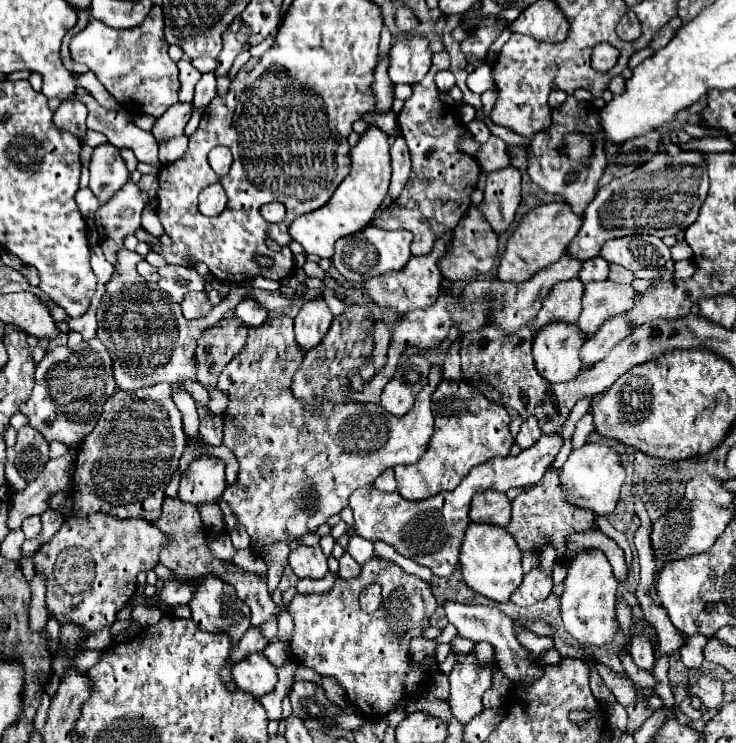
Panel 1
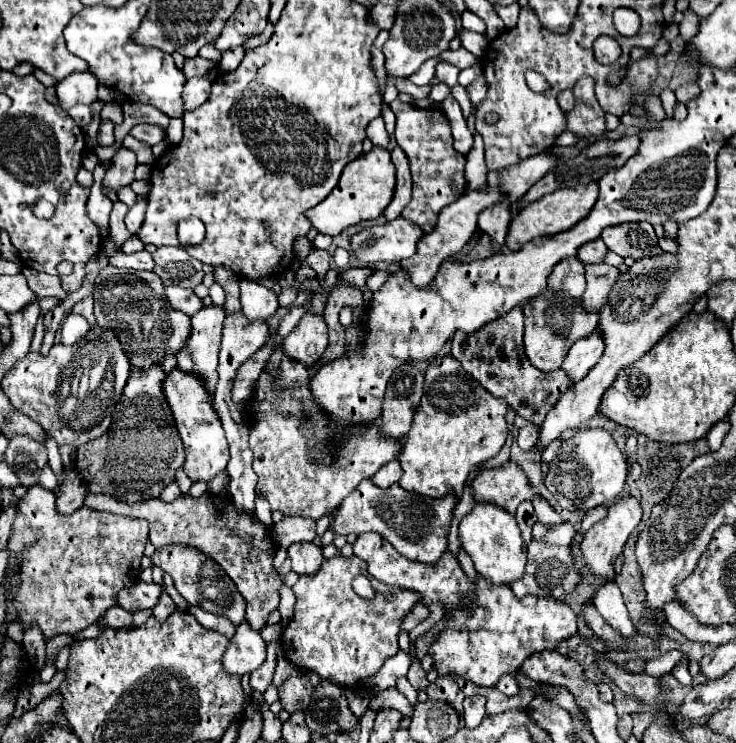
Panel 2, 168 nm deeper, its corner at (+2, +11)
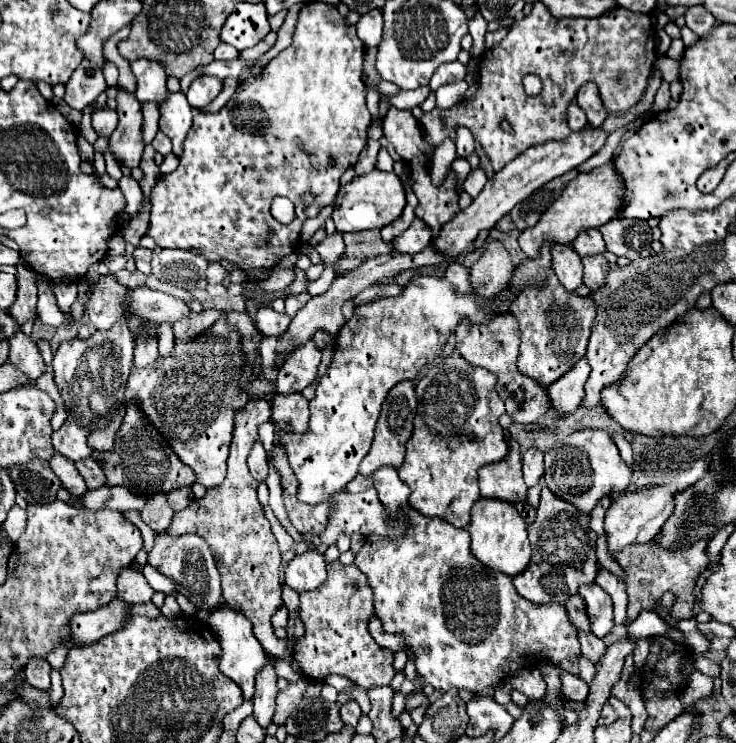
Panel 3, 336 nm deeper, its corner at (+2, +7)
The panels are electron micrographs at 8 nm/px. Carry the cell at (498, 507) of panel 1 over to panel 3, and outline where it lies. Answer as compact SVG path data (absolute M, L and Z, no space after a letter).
M511 442L513 454L501 462L487 464L479 470L479 490L483 498L499 498L505 502L527 502L527 486L521 476L519 446Z

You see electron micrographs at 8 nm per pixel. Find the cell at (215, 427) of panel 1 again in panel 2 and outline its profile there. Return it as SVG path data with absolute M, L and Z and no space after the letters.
M219 306L201 308L191 316L191 336L177 352L177 366L187 372L199 374L213 394L217 384L217 352L221 344L221 328L225 320L225 310Z

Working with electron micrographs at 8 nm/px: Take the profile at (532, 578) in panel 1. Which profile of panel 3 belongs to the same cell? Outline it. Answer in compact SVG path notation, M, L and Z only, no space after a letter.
M547 486L541 490L541 504L537 508L535 522L527 528L529 540L531 540L531 562L523 574L513 576L513 584L517 592L535 602L535 604L565 604L571 596L577 594L581 584L593 584L597 578L597 558L595 558L595 540L597 534L589 528L589 516L577 514L573 504L557 498Z

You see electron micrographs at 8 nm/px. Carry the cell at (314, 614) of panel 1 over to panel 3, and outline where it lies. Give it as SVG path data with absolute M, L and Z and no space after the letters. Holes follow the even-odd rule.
M339 560L327 564L327 580L315 588L315 590L307 590L299 594L301 600L301 608L299 608L299 618L303 620L305 626L305 636L301 636L295 642L293 648L293 658L297 660L297 664L301 666L303 674L309 680L323 680L329 674L341 674L347 676L349 680L353 680L357 686L363 688L371 688L371 686L385 686L393 680L395 668L393 668L393 650L381 648L373 636L369 634L369 618L375 616L375 608L373 608L373 590L367 584L367 576L355 566L355 564L341 564ZM353 584L357 584L359 588L355 590Z

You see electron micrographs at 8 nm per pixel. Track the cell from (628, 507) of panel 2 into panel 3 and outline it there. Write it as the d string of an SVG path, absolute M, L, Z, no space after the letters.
M705 454L695 462L695 466L691 470L681 472L681 474L673 472L669 478L663 480L661 486L651 484L639 492L627 492L627 494L619 496L605 514L605 536L607 536L609 554L615 556L625 546L631 546L635 542L651 542L657 536L657 532L661 530L661 526L665 524L665 520L669 518L669 512L673 510L673 492L697 482L709 470L709 464L711 464L711 456Z

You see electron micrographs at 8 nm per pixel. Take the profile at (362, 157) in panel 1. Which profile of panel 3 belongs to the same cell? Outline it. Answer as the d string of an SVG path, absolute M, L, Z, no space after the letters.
M373 168L367 174L361 174L353 178L349 184L341 186L335 208L331 214L331 220L337 228L337 232L359 232L369 228L383 228L385 224L393 222L397 216L401 216L405 208L405 190L401 186L401 180L395 172L383 172Z

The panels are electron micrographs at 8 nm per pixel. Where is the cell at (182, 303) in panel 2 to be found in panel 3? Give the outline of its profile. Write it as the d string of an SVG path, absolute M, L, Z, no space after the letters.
M135 288L127 300L127 308L151 324L173 324L191 314L183 300L151 288Z

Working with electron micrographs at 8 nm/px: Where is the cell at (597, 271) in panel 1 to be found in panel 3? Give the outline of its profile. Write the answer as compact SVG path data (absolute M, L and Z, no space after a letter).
M589 230L589 232L581 232L581 236L577 236L577 240L573 240L573 250L583 258L583 256L595 256L595 254L603 254L605 252L605 242L599 230Z

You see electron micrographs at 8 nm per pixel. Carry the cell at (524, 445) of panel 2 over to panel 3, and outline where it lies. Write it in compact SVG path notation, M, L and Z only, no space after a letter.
M529 448L523 454L523 476L525 476L525 484L531 488L539 476L543 474L543 452L537 448Z

